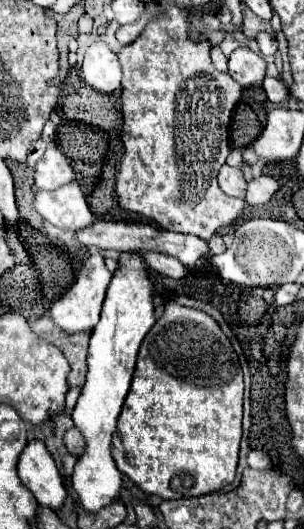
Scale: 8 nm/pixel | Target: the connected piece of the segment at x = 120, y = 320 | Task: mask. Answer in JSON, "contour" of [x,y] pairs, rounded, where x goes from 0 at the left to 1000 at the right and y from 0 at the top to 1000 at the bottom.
{"contour":[[[401,478],[388,501],[395,501],[395,509],[375,516],[368,539],[355,543],[329,607],[309,618],[309,629],[296,637],[283,724],[276,724],[270,743],[257,750],[257,762],[250,762],[243,777],[237,777],[237,792],[243,792],[250,807],[283,826],[283,853],[257,868],[257,875],[243,879],[237,913],[243,913],[243,924],[250,924],[257,940],[263,940],[263,955],[283,966],[303,966],[303,970],[329,966],[342,955],[362,955],[375,943],[388,943],[395,940],[395,924],[408,917],[401,902],[395,902],[395,890],[382,887],[382,875],[368,871],[368,860],[362,860],[362,830],[368,830],[368,819],[382,815],[382,796],[388,796],[401,762],[408,762],[408,754],[421,747],[421,735],[428,735],[428,716],[434,716],[441,690],[447,690],[454,656],[461,656],[474,633],[507,614],[507,580],[500,580],[500,554],[507,554],[507,546],[500,546],[493,524],[487,524],[487,501],[447,478]]]}

